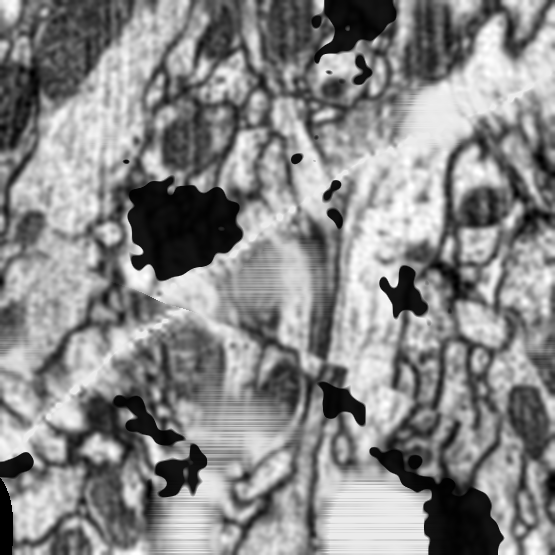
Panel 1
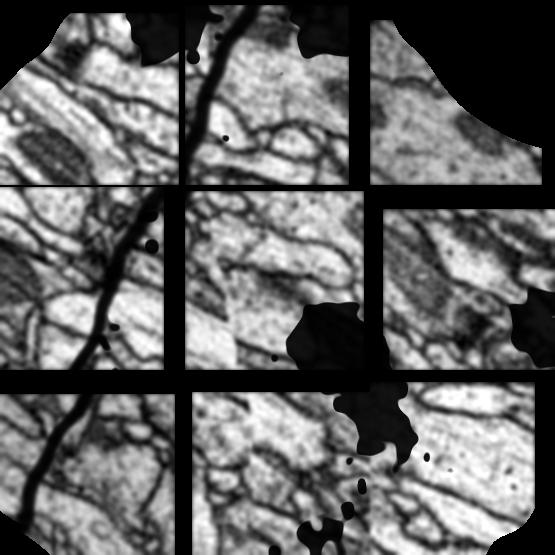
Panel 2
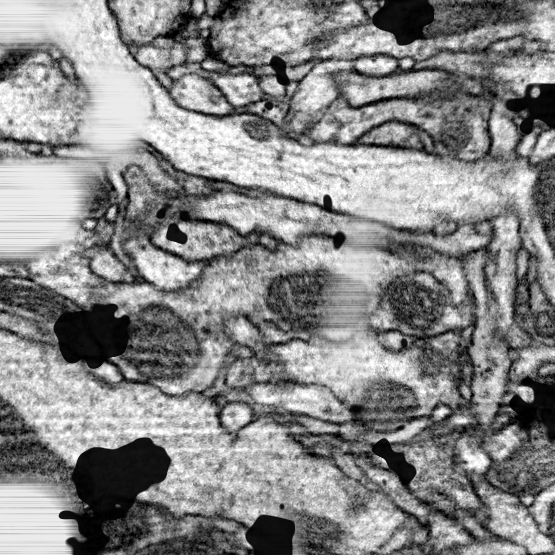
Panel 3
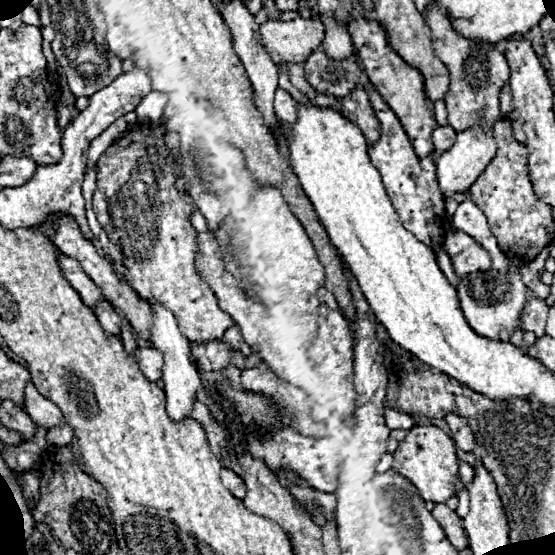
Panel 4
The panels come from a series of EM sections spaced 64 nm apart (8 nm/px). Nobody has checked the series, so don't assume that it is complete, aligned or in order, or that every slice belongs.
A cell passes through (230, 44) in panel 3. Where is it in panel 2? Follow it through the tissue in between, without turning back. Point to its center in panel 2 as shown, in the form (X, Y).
(123, 474)

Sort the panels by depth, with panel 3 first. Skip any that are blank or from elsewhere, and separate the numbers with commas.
3, 1, 4, 2

